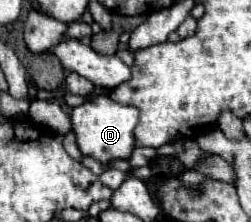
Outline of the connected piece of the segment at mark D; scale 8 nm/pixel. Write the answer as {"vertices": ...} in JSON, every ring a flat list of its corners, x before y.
{"vertices":[[105,95,93,97,85,105,75,107,71,113,71,125,77,135,79,149,83,151,83,155,95,157,103,165,107,165,113,159,129,159,131,151,135,149,133,129,135,129,137,121,139,121,139,111,135,107,119,105]]}

